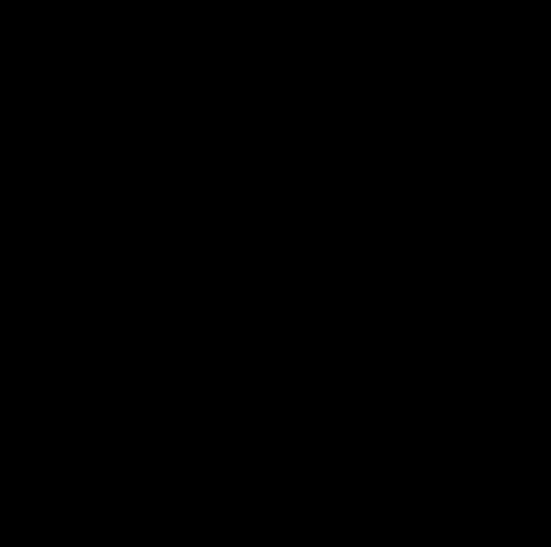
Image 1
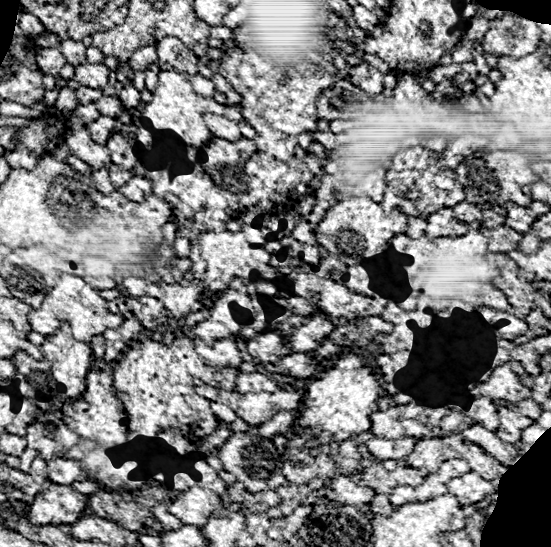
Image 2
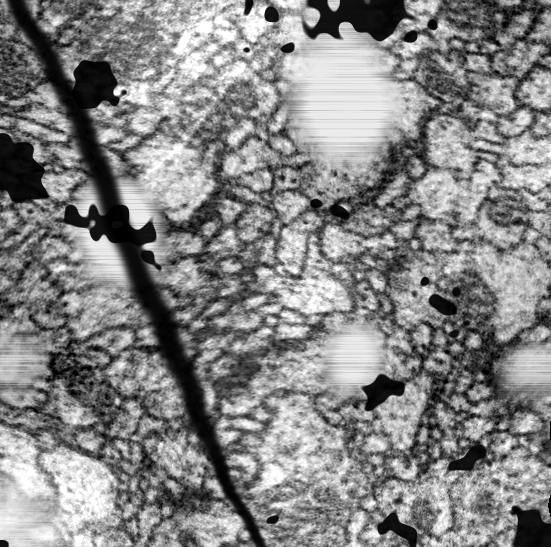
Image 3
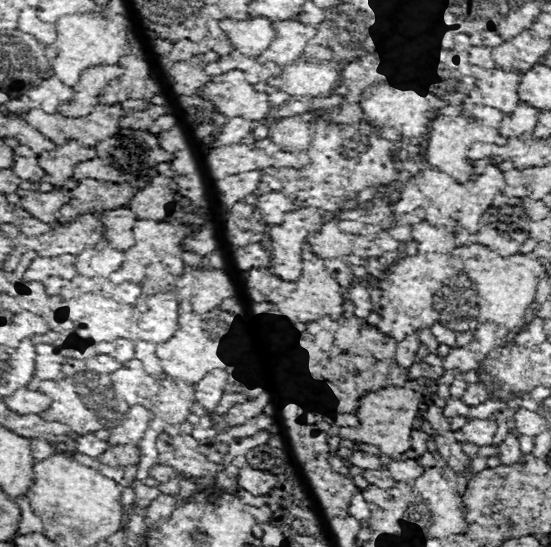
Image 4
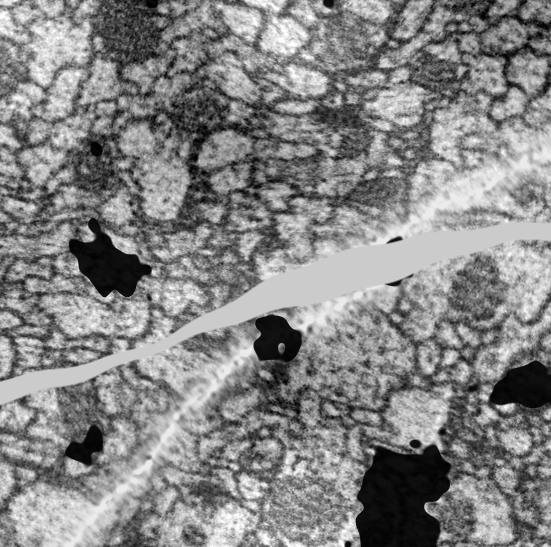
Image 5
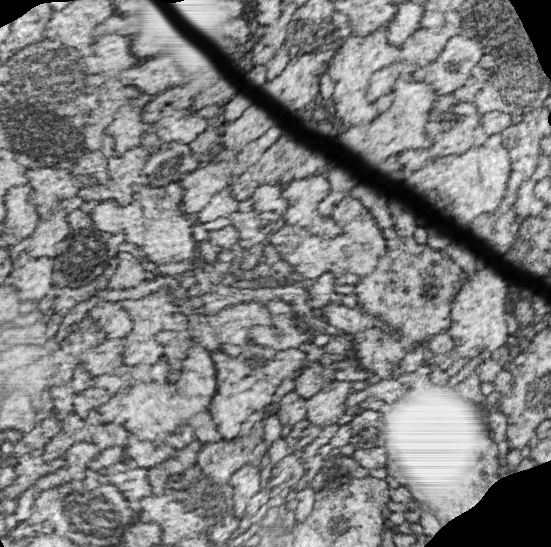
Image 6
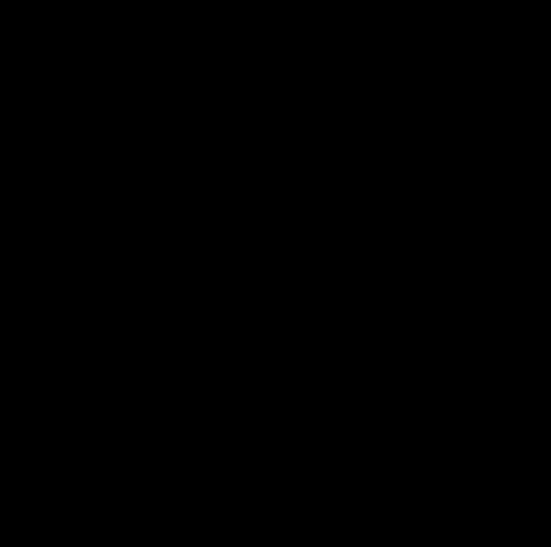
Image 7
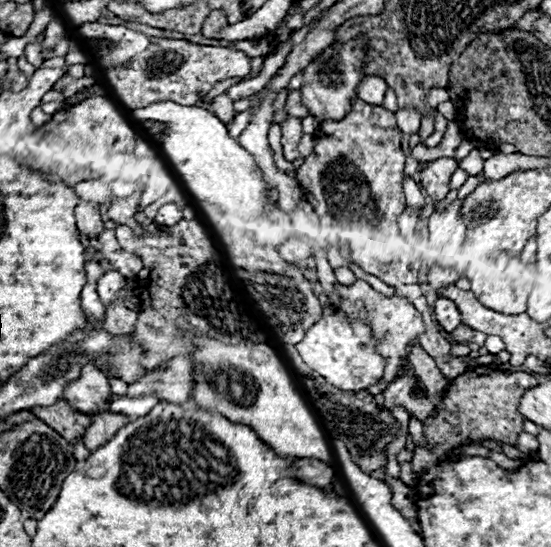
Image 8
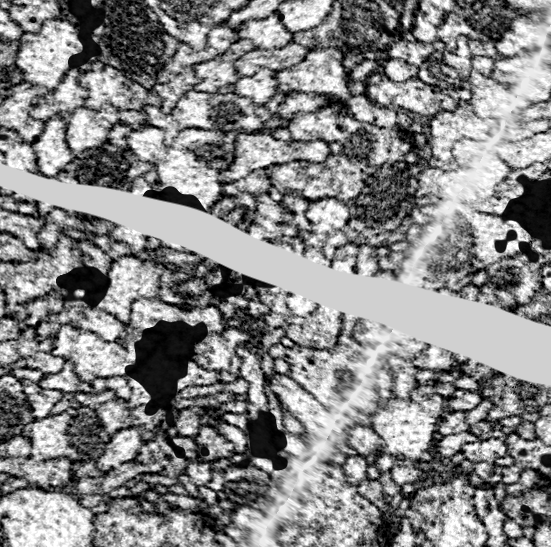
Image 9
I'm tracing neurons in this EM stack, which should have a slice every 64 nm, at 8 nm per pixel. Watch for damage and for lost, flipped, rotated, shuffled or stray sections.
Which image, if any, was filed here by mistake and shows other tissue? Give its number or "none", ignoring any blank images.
8

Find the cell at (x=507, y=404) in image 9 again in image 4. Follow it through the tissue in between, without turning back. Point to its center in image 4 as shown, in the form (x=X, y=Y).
(x=510, y=370)

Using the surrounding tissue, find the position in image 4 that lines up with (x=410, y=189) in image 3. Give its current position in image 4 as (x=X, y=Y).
(x=414, y=190)

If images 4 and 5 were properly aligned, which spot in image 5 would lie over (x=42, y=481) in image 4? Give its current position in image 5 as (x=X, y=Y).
(x=26, y=504)

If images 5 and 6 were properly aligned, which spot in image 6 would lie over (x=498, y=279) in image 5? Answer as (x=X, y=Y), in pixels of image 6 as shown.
(x=449, y=200)

